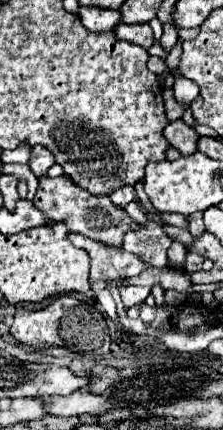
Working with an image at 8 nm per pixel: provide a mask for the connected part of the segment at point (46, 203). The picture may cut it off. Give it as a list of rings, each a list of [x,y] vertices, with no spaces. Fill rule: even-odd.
[[[66,175],[38,177],[38,189],[36,189],[32,203],[42,213],[50,215],[52,221],[64,221],[70,227],[70,231],[86,235],[94,241],[102,241],[104,245],[110,245],[118,251],[122,251],[122,239],[124,239],[126,231],[140,229],[140,225],[136,221],[130,221],[130,215],[122,207],[114,205],[108,195],[98,195],[98,197],[90,195],[90,193],[86,193],[86,189],[74,185],[74,181],[70,181],[70,177],[66,177]]]

